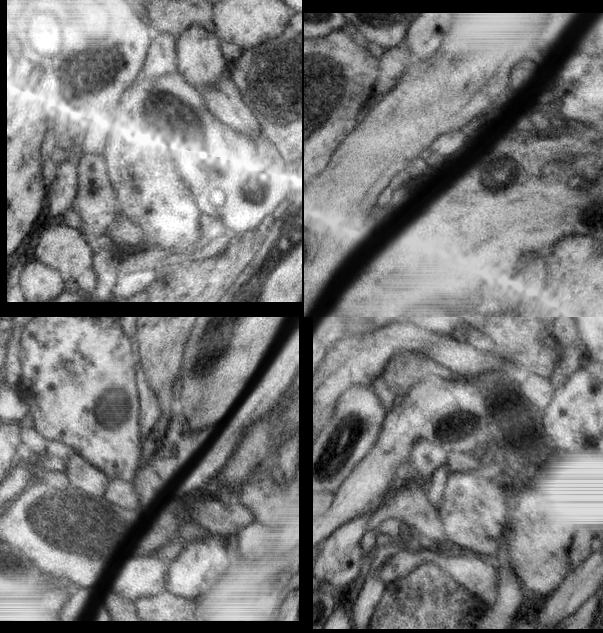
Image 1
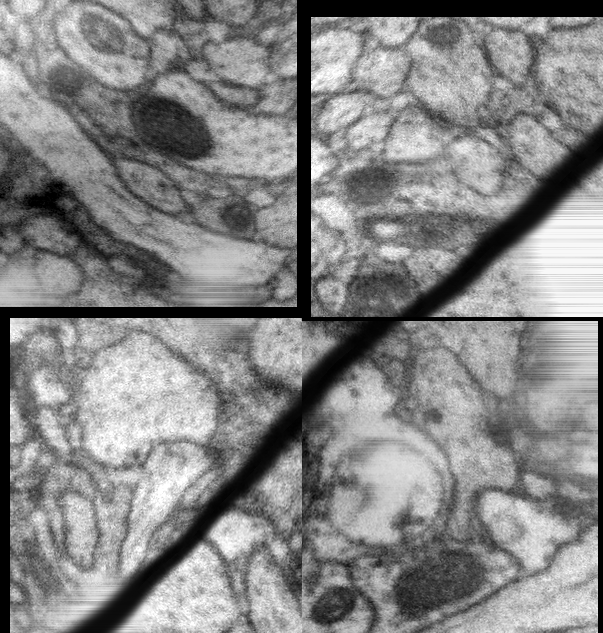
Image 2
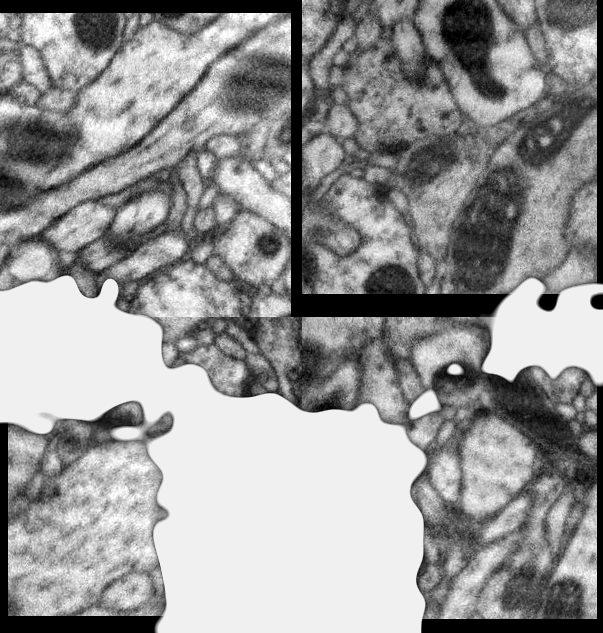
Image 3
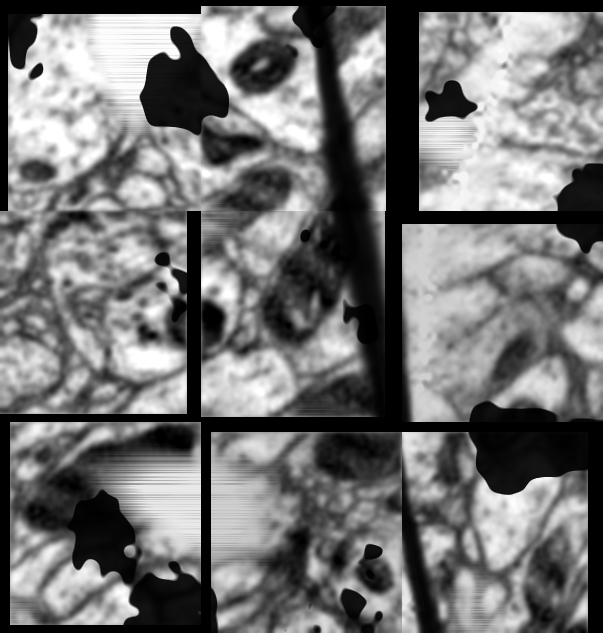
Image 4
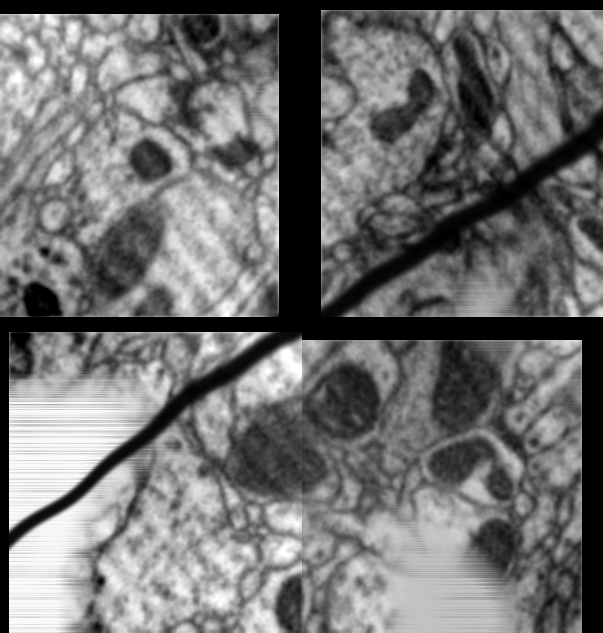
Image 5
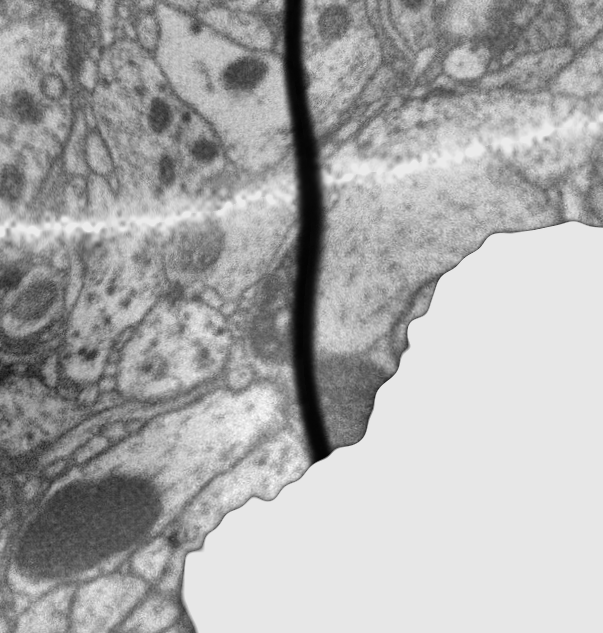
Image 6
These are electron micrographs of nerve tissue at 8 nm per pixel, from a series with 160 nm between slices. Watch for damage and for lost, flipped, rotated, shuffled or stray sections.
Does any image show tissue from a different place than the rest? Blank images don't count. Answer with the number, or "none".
2

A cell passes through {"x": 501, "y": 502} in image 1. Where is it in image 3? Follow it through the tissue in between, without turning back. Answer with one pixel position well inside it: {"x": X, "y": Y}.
{"x": 444, "y": 474}

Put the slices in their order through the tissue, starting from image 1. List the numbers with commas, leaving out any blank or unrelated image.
1, 3, 4, 6, 5

